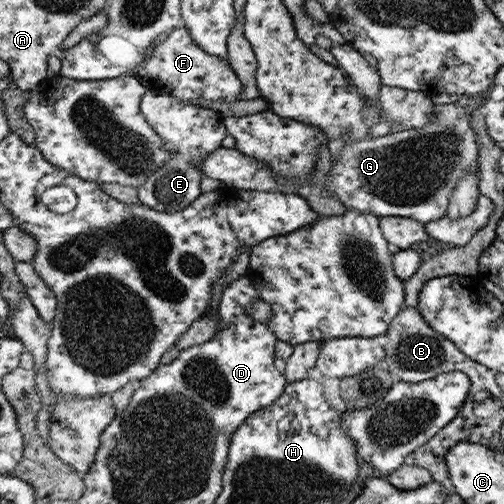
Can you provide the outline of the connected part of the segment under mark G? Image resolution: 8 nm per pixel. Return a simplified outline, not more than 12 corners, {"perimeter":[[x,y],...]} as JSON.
{"perimeter":[[470,108],[356,140],[326,178],[347,208],[424,224],[479,160]]}

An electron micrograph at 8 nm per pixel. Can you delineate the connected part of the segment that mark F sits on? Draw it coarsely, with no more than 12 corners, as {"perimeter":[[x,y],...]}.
{"perimeter":[[186,27],[134,73],[147,92],[198,105],[235,102],[230,60],[208,54]]}

